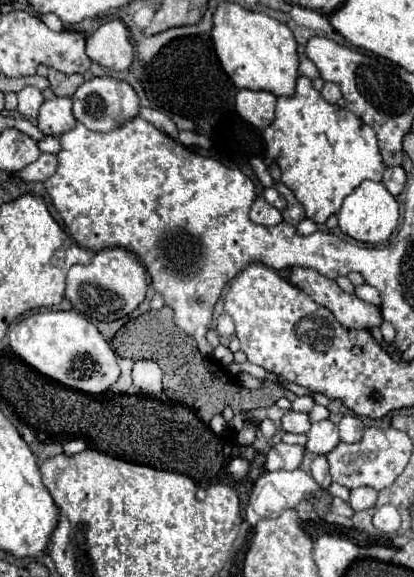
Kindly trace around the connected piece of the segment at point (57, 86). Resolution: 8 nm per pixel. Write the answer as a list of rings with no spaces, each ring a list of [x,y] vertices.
[[[49,70],[49,82],[51,82],[51,90],[57,96],[73,96],[75,90],[85,82],[85,78],[81,74],[63,74],[59,70]]]

